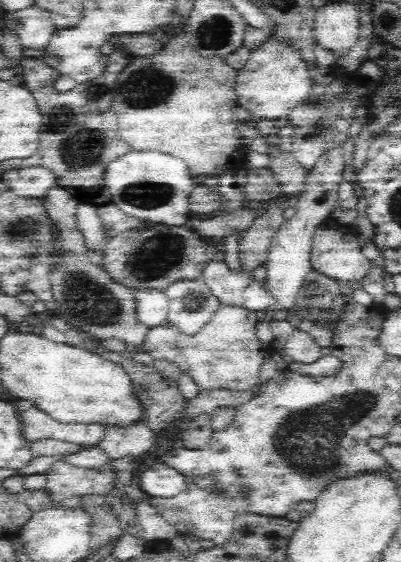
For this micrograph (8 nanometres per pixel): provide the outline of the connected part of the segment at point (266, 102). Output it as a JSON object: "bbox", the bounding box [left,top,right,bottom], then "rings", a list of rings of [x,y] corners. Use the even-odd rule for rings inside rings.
{"bbox":[235,33,313,121],"rings":[[[272,33],[270,37],[250,52],[244,67],[239,69],[235,90],[240,105],[244,109],[248,109],[253,120],[258,121],[260,119],[286,118],[290,110],[302,103],[309,95],[312,83],[313,79],[310,70],[308,70],[307,61],[303,58],[303,53],[294,44],[285,41],[278,34]]]}

